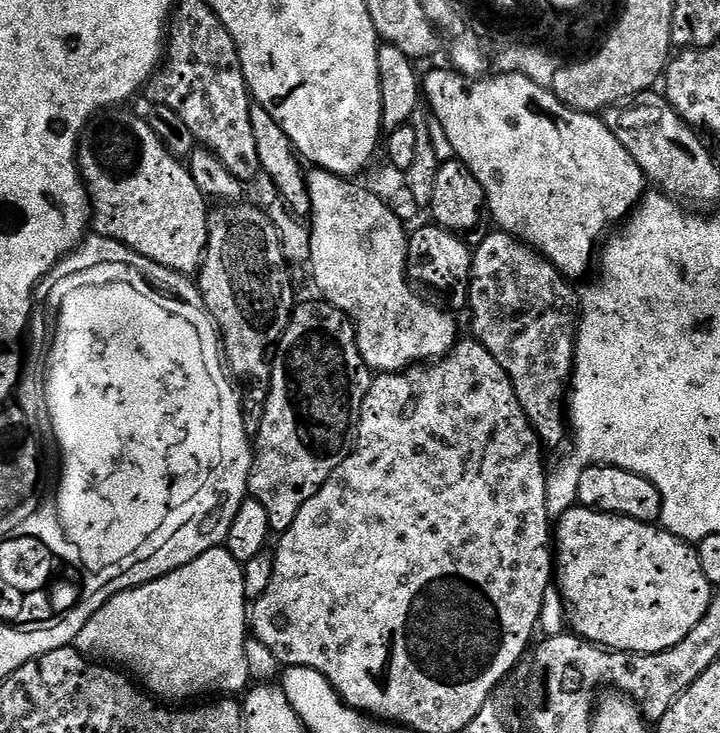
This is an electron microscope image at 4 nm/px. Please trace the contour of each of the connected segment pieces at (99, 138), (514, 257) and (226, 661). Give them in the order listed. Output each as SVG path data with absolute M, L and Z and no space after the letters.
M108 110L97 115L92 123L85 128L80 136L80 144L76 148L76 165L80 168L80 178L84 182L84 189L88 192L90 205L90 228L95 235L104 236L107 240L113 240L124 244L130 250L142 254L142 258L150 258L150 262L158 262L158 266L166 266L175 272L196 274L200 271L200 265L204 263L204 252L208 248L208 214L210 211L209 201L194 186L194 178L190 178L187 163L183 159L176 159L162 144L154 130L150 128L143 115L135 116L128 110Z
M499 230L492 232L473 249L466 305L466 311L472 315L470 336L494 354L498 366L502 366L510 378L514 394L518 394L518 402L536 437L545 449L551 450L566 440L566 385L571 381L572 365L576 363L578 316L573 301L572 304L568 301L565 277L555 264L515 236Z
M221 546L206 550L206 554L194 558L186 566L182 566L178 570L174 570L170 574L158 578L154 582L139 584L137 588L128 588L125 592L119 592L117 596L109 598L94 614L94 618L90 618L90 622L86 622L86 626L82 626L82 630L78 634L74 647L86 657L95 658L100 662L111 662L116 666L123 666L129 673L137 672L141 680L139 680L139 683L143 685L153 697L159 698L164 702L176 702L172 700L188 700L191 696L204 698L207 697L204 696L207 692L216 692L212 694L243 693L250 684L248 667L246 666L246 650L244 649L244 642L249 632L250 608L244 598L244 569L239 562L228 553L227 547Z

